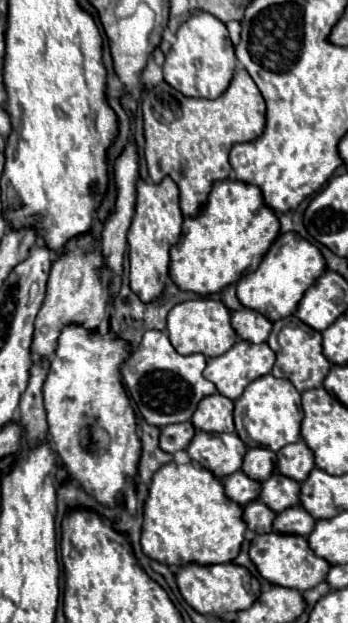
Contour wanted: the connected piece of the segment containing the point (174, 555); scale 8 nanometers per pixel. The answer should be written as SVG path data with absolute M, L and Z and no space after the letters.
M167 463L153 475L149 497L145 501L145 519L141 535L143 553L149 555L151 559L157 559L159 563L165 563L169 567L183 567L187 563L197 565L231 563L239 555L241 543L245 541L245 531L247 523L243 519L243 507L227 497L223 483L205 467L197 463L189 465Z

